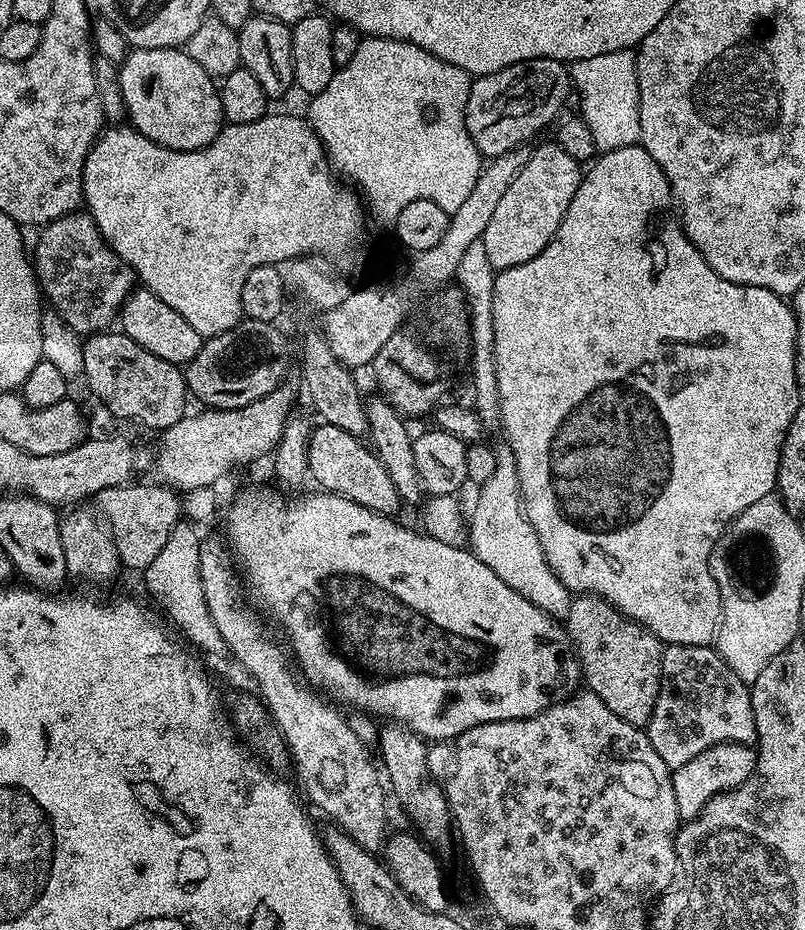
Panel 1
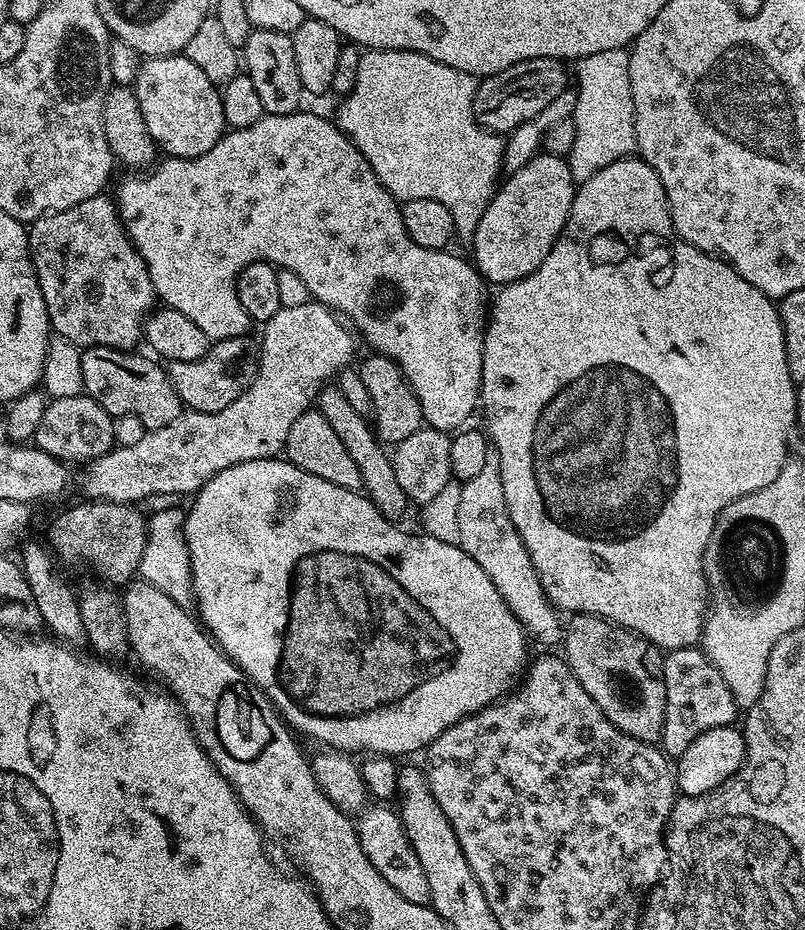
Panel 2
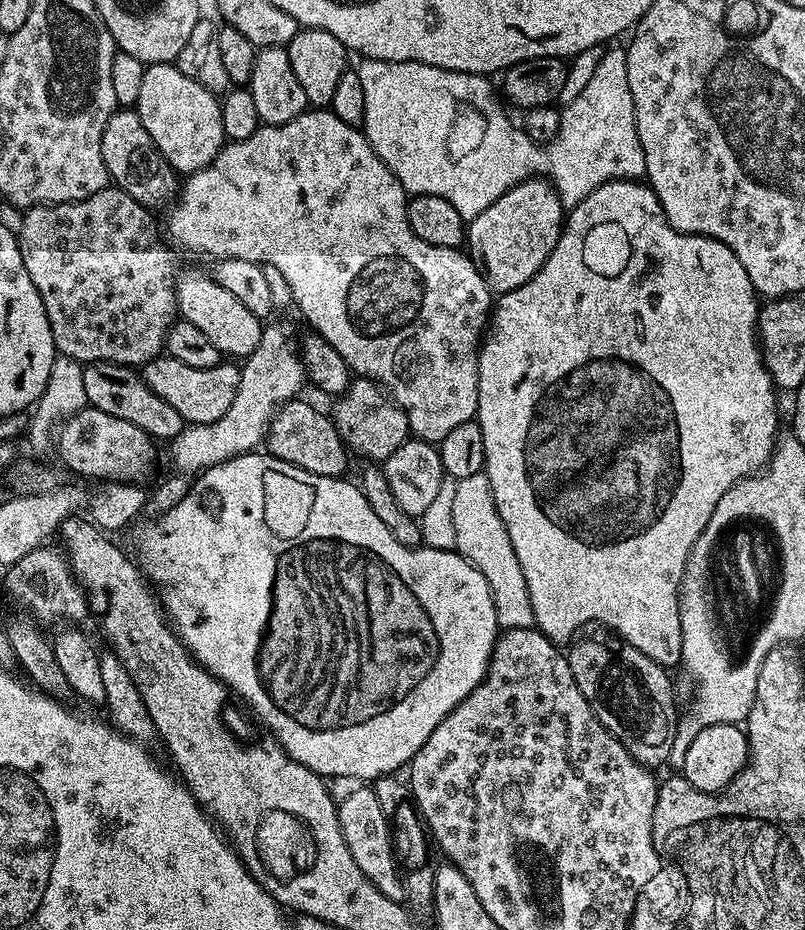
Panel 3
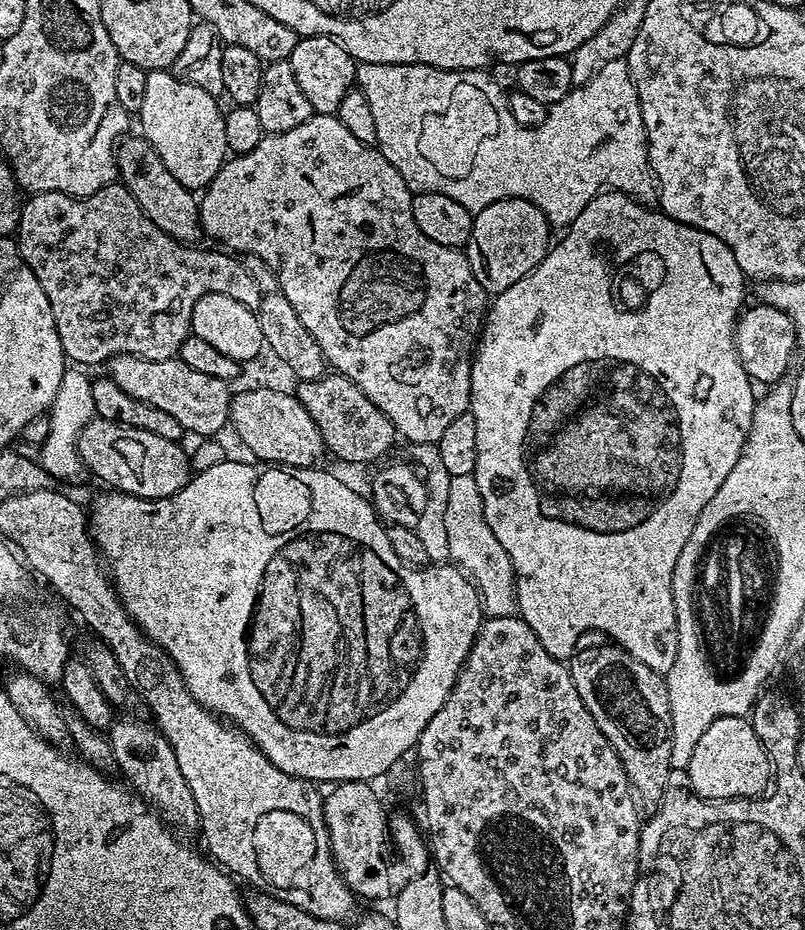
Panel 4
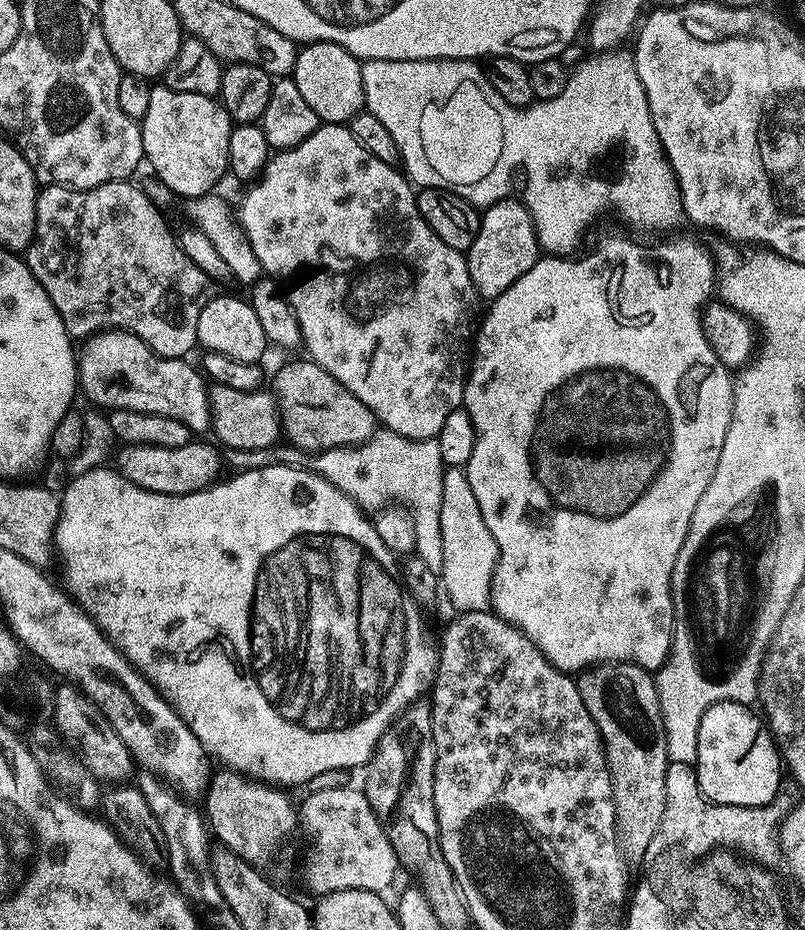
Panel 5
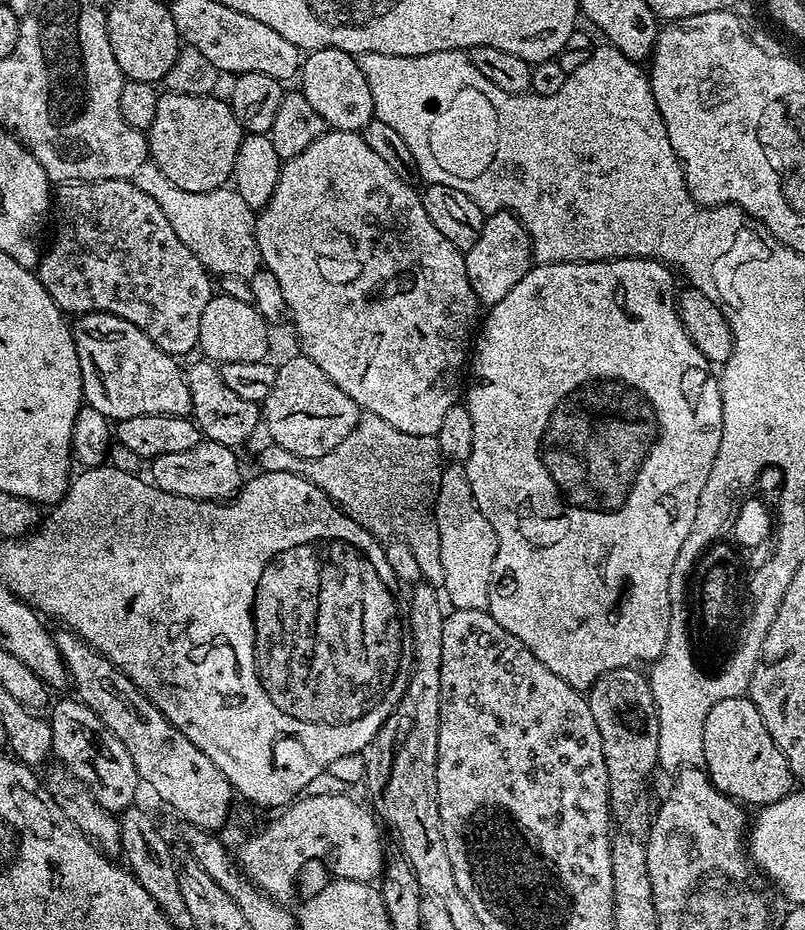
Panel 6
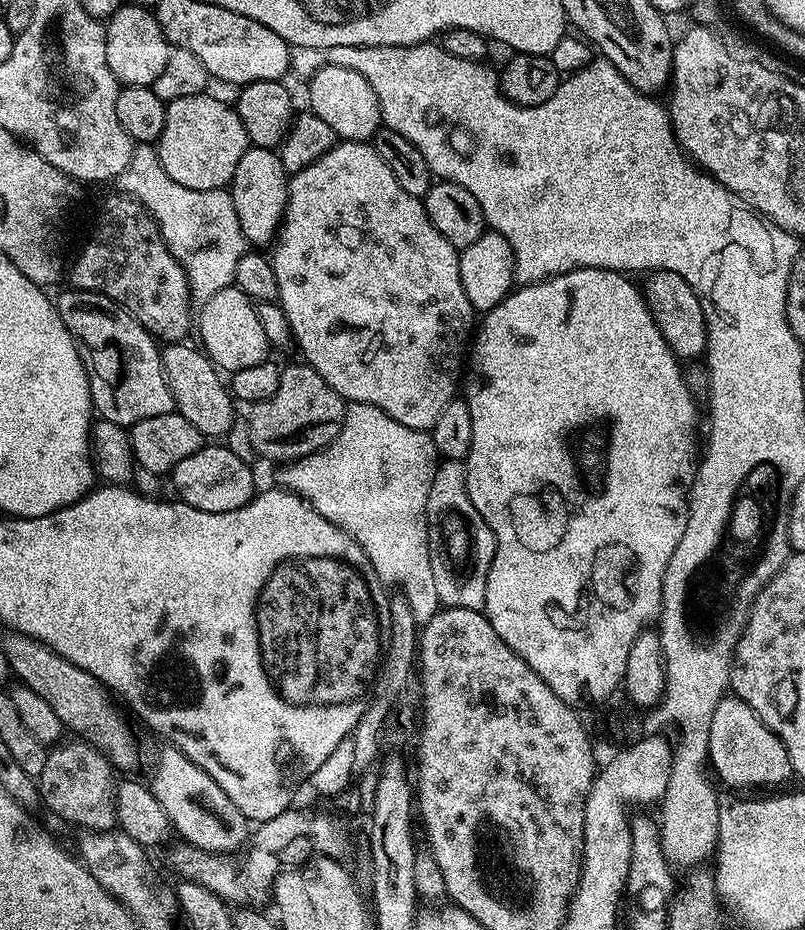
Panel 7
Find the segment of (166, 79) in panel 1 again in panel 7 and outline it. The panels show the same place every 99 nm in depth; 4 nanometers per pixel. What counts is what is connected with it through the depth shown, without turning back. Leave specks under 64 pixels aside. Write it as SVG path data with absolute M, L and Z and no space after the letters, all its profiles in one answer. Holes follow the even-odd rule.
M208 95L167 101L166 126L158 141L160 161L166 174L170 174L178 186L186 186L190 190L227 189L234 178L234 170L238 170L238 162L242 162L242 154L246 154L250 147L246 126L242 126L242 118L238 118L235 107L231 103L223 104L216 96Z

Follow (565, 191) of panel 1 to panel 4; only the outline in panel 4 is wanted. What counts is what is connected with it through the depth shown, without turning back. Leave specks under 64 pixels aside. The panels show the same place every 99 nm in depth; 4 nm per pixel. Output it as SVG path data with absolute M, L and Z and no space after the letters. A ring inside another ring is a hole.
M499 200L475 213L472 218L472 233L466 245L466 255L474 278L485 293L495 294L510 290L518 278L526 278L550 247L550 225L546 214L529 200Z

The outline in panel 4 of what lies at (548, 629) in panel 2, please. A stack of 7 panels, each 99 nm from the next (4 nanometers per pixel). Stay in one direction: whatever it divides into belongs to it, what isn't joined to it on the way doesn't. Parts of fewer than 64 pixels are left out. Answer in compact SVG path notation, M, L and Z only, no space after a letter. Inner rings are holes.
M458 474L450 478L450 494L446 503L446 531L449 556L473 584L480 596L480 607L488 618L506 618L517 615L516 575L512 570L510 554L502 550L502 542L494 538L494 530L486 522L482 506L482 494L478 494L478 482L473 474Z

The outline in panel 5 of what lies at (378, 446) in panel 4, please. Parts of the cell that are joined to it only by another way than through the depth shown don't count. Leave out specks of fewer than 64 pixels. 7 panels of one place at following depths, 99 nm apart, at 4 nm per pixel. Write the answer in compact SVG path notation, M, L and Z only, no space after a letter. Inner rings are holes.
M310 358L304 360L289 359L276 371L274 395L280 405L282 428L300 448L305 448L308 454L319 454L328 448L355 448L367 443L378 431L378 421L374 413L366 406L366 402L358 402L342 382L338 382L322 366L318 366Z

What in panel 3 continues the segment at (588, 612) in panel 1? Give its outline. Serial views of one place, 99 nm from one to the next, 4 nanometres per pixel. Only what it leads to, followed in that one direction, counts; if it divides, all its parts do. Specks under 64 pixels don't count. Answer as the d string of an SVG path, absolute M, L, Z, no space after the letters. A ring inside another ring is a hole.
M579 640L566 652L570 674L574 674L578 690L582 690L602 726L606 726L606 730L610 730L610 734L614 734L614 738L618 738L645 768L656 770L659 764L667 765L678 723L669 669L654 662L654 658L646 658L637 648L611 648L600 640Z

